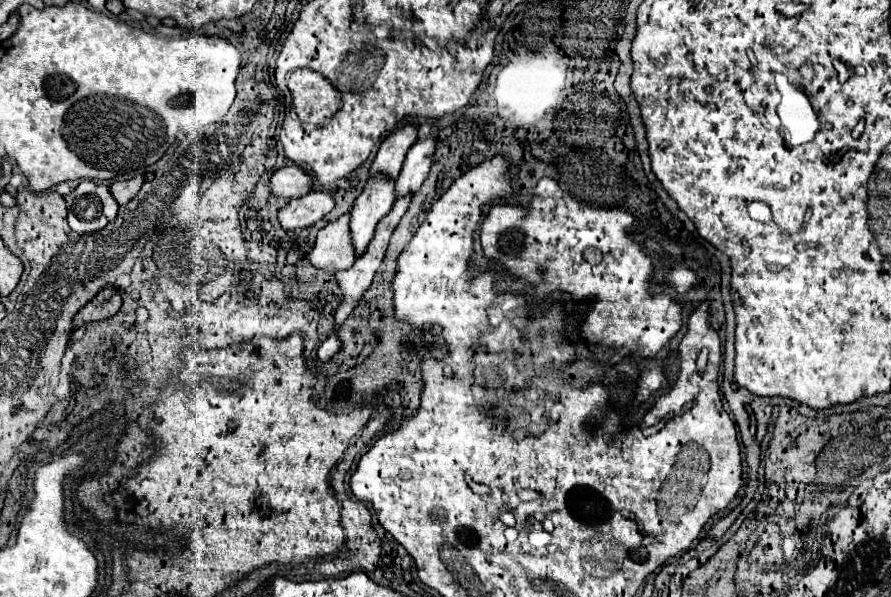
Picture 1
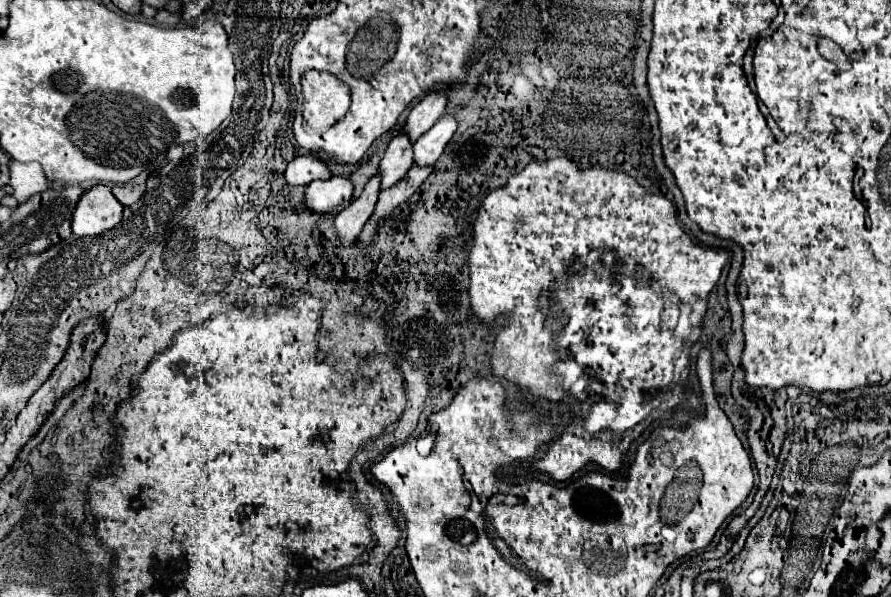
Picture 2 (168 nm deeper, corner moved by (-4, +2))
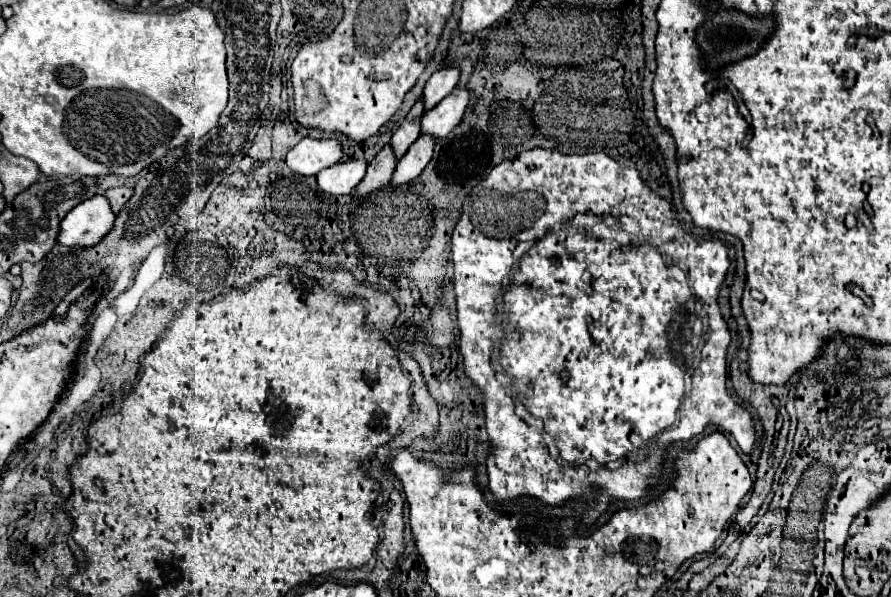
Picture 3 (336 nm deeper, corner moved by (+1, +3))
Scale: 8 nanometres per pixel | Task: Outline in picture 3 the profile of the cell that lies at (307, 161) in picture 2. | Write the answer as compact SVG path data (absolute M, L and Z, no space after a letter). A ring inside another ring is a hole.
M304 138L286 156L286 164L300 176L312 176L340 162L342 144L336 138Z

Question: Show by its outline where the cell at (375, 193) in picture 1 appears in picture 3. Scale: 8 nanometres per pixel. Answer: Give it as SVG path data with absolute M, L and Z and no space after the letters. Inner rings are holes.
M420 98L412 106L412 110L408 112L408 116L404 118L404 122L400 124L400 128L396 130L396 134L390 140L396 158L402 158L408 152L408 148L414 144L414 140L420 136L420 120L422 120L422 114L424 114L424 104L422 102L424 100Z

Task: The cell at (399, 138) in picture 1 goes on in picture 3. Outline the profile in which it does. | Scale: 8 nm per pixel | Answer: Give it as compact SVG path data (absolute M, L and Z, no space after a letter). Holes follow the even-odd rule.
M446 66L446 68L440 68L438 72L434 72L424 88L424 108L430 110L442 98L452 94L458 80L460 80L460 68L456 68L456 66Z

